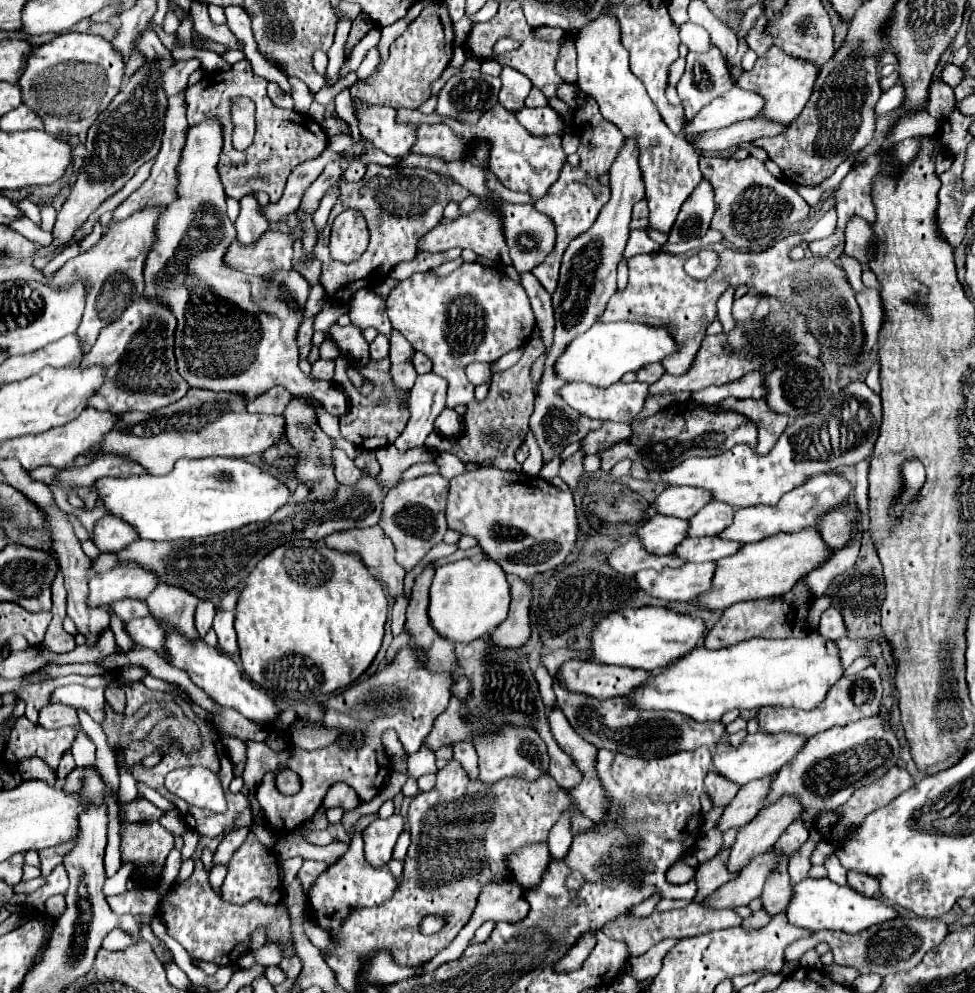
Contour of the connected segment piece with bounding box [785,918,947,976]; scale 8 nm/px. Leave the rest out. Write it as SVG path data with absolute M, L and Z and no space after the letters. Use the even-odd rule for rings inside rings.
M899 918L899 920L887 922L883 926L871 926L857 934L819 930L819 932L813 932L811 938L793 942L785 950L785 960L795 962L799 966L799 960L807 950L815 948L819 942L827 942L835 956L835 964L851 966L851 968L859 970L861 974L875 972L879 976L887 976L891 972L915 968L921 962L921 958L925 956L925 952L929 952L931 948L941 944L945 934L947 934L947 924L943 924L941 920L925 920L925 918Z

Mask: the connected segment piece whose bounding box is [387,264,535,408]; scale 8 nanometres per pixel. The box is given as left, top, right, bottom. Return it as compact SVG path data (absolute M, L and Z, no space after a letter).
M463 264L455 272L445 278L437 278L429 272L413 274L403 280L387 298L387 314L393 324L409 344L427 354L433 362L433 372L445 376L449 382L447 390L447 408L455 408L459 404L469 404L473 400L473 384L465 376L465 368L471 362L495 362L511 348L521 346L529 340L529 334L535 326L535 316L529 304L529 298L521 284L507 278L505 272L495 268L485 268L481 264Z

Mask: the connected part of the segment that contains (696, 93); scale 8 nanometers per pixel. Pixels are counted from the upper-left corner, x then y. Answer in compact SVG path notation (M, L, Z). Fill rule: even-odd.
M717 46L705 54L687 54L685 74L677 84L677 92L683 100L685 120L691 120L695 112L707 106L711 100L731 88L727 62Z

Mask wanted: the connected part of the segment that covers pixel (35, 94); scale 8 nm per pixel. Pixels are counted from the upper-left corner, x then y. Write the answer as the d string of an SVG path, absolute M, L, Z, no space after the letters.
M67 32L35 48L19 78L19 86L23 102L43 118L49 134L71 136L89 130L99 112L111 104L121 90L123 74L125 58L111 42L93 34Z

